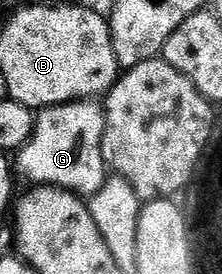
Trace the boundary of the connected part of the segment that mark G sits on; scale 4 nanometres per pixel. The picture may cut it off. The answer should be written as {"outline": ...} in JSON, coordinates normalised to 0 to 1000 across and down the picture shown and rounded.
{"outline":[[[423,365],[311,372],[167,405],[144,496],[72,562],[77,646],[122,650],[122,668],[162,679],[261,679],[356,715],[450,701],[486,646],[459,566],[473,434],[473,398]]]}

